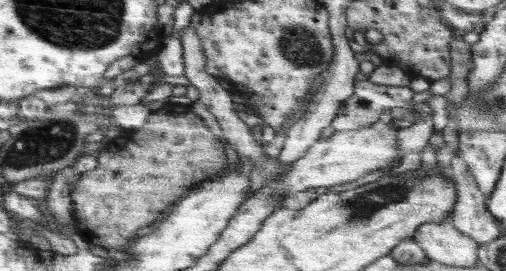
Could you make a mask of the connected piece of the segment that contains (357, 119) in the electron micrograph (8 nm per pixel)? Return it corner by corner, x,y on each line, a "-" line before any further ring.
369,79
354,81
353,95
341,102
339,113
331,121
331,128
341,130
363,130
379,121
383,112
395,106
407,106
415,92
407,86
375,84

